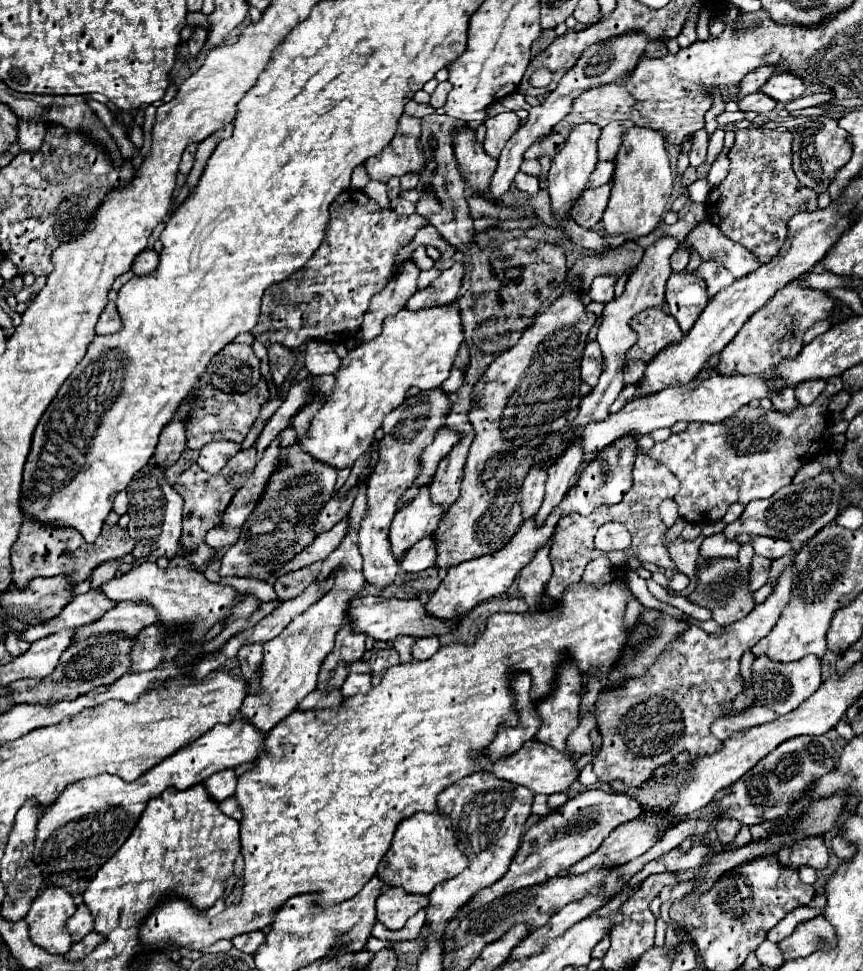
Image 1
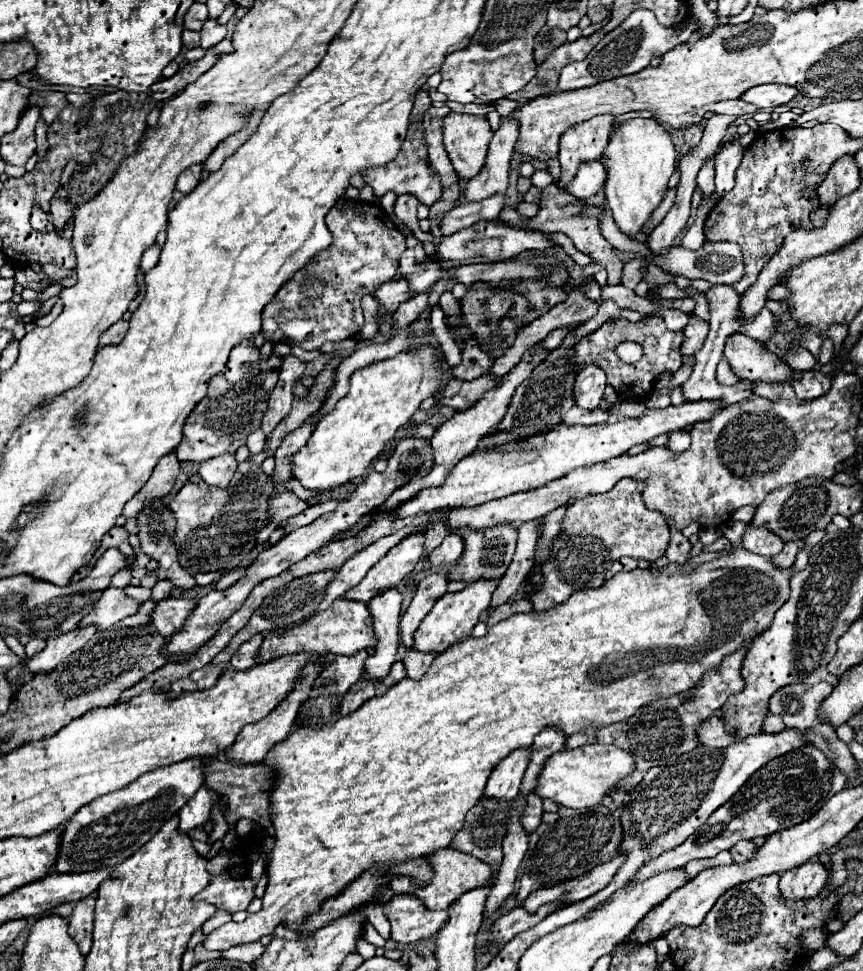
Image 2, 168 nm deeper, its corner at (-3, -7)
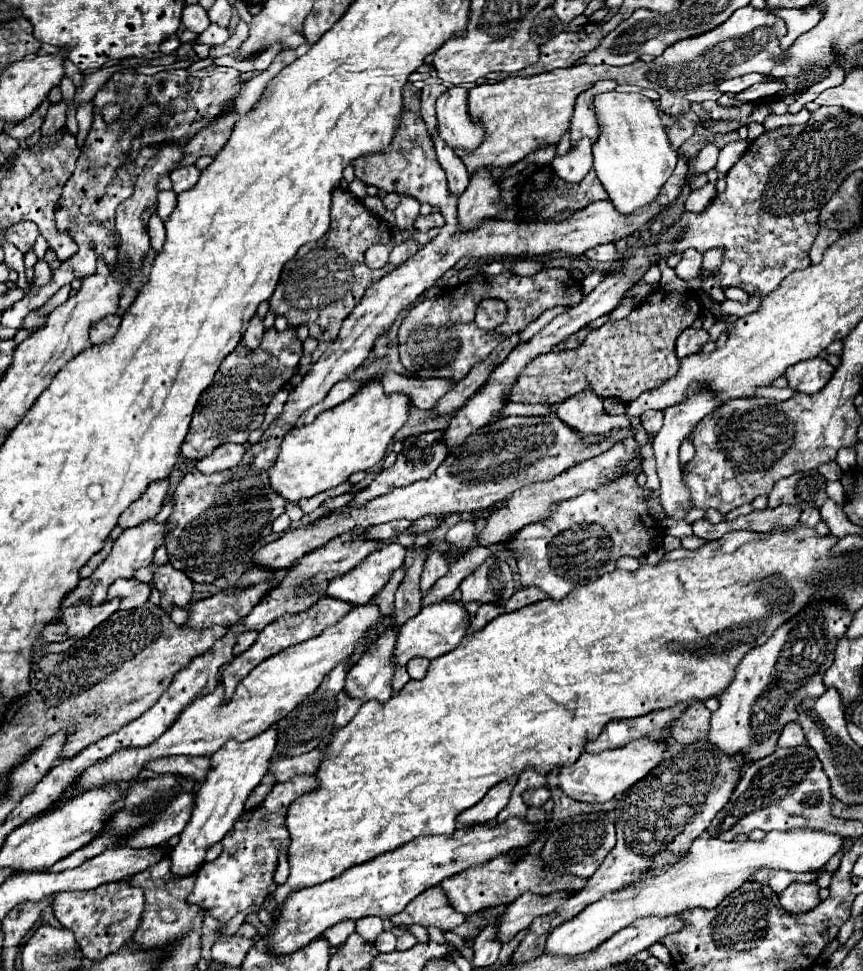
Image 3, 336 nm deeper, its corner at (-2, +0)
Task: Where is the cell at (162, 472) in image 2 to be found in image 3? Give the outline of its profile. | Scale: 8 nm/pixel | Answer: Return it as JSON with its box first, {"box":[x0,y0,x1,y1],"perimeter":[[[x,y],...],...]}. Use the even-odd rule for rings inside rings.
{"box":[119,479,169,529],"perimeter":[[[169,479],[165,481],[155,481],[147,487],[147,493],[143,493],[143,497],[139,497],[139,501],[133,501],[119,517],[119,525],[123,529],[127,527],[135,527],[141,525],[143,521],[155,517],[159,513],[159,509],[163,507],[163,499],[167,495],[169,489]]]}

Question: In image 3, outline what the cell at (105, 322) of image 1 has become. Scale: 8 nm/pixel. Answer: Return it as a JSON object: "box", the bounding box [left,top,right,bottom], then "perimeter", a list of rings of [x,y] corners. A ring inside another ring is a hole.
{"box":[91,315,121,345],"perimeter":[[[107,315],[99,323],[95,323],[91,327],[91,345],[101,345],[101,343],[111,341],[115,337],[115,333],[119,331],[119,325],[121,325],[119,315]]]}

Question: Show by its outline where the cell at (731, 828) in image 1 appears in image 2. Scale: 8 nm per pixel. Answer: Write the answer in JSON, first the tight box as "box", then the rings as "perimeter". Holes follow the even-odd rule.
{"box":[730,840,758,864],"perimeter":[[[744,840],[744,842],[736,844],[730,852],[732,852],[734,862],[738,862],[738,864],[746,864],[748,860],[752,860],[752,858],[754,858],[754,852],[756,852],[756,850],[758,850],[758,846],[756,846],[754,842]]]}

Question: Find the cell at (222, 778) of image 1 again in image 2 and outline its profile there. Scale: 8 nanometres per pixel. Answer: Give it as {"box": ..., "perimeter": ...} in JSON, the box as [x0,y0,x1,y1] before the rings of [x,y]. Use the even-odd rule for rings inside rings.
{"box":[178,788,220,832],"perimeter":[[[200,788],[186,804],[184,808],[178,812],[178,820],[180,832],[190,832],[198,826],[204,826],[210,820],[210,810],[212,804],[216,804],[220,800],[218,792],[208,792],[208,788]]]}

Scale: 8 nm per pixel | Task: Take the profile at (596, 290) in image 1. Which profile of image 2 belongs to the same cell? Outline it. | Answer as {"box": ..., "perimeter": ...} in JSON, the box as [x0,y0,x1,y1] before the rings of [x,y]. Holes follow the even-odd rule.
{"box":[524,184,622,284],"perimeter":[[[550,184],[546,188],[546,192],[542,192],[542,208],[540,212],[528,220],[528,224],[524,228],[528,230],[542,230],[542,232],[564,232],[566,236],[572,238],[574,246],[588,254],[590,258],[594,258],[596,264],[602,264],[608,272],[608,282],[610,284],[616,284],[620,282],[620,276],[622,276],[622,262],[616,258],[614,254],[614,248],[604,240],[604,236],[600,234],[600,226],[598,226],[598,220],[596,218],[584,218],[582,216],[582,204],[578,198],[572,198],[568,192],[560,190],[556,184]]]}

